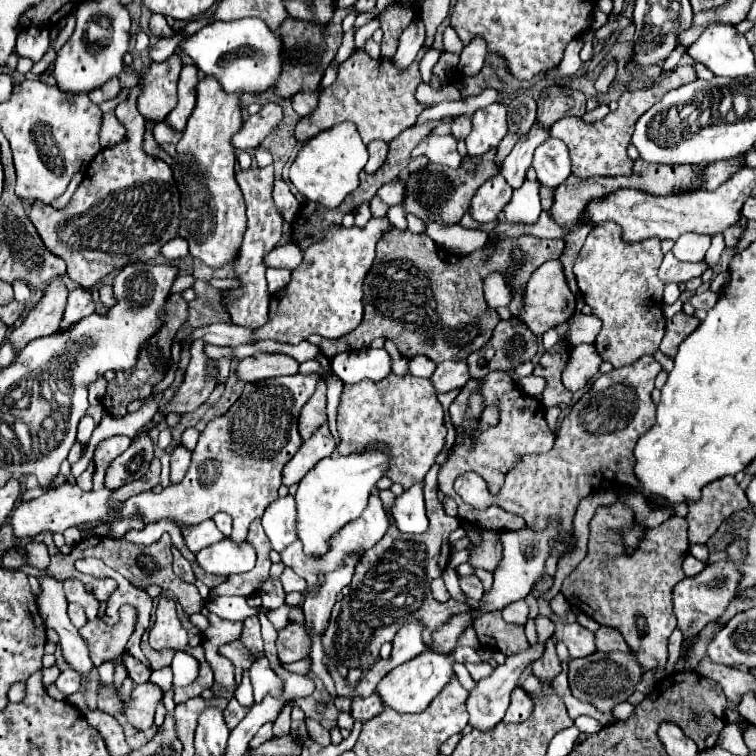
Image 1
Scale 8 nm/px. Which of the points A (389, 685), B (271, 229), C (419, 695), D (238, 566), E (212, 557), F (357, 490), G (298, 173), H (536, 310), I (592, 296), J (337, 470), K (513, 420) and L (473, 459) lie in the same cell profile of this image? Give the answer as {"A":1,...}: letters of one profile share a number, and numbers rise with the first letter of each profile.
{"A":1,"B":2,"C":1,"D":3,"E":3,"F":4,"G":5,"H":6,"I":7,"J":4,"K":8,"L":8}

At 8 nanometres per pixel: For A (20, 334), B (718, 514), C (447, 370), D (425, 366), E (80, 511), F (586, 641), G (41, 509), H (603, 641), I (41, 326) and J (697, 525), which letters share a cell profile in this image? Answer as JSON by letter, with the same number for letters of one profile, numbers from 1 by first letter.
{"A":1,"B":2,"C":3,"D":4,"E":5,"F":6,"G":5,"H":7,"I":1,"J":2}

